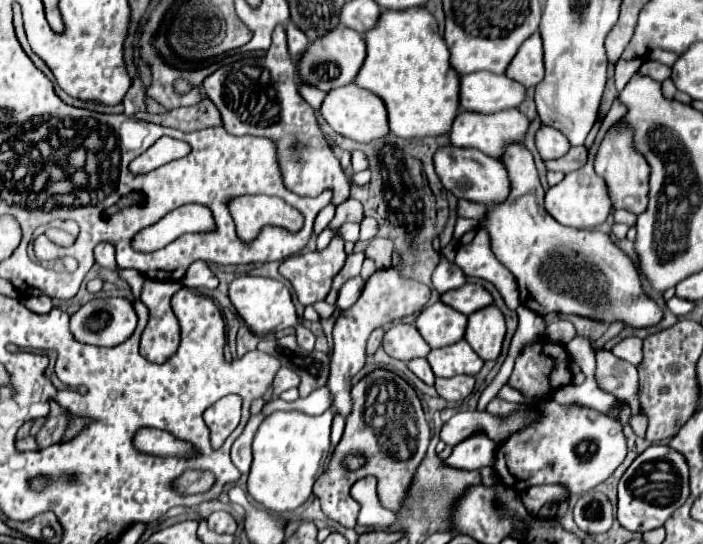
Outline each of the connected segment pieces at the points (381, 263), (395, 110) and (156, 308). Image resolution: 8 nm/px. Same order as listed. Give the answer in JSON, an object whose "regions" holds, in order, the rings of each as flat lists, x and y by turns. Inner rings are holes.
{"regions":[[[372,238,366,248,366,258,372,258,376,262,376,268,388,268,392,258,392,242,388,238]],[[384,10,378,22,364,32,366,60,354,80,356,86,374,92,382,98,388,112,388,126,394,136,400,138,424,138,450,132,450,126,458,114,458,74,452,70,448,48,444,38,438,34,434,16,422,10]],[[144,280,140,300,150,312,150,320,140,338,140,354,150,362,166,362,180,344,180,326,170,308,170,298,182,282]]]}

